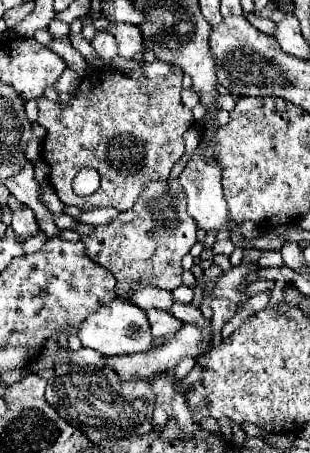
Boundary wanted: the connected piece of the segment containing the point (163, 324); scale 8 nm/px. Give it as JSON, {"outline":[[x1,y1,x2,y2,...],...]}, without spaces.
{"outline":[[151,309,151,311,147,311,147,317,149,317,149,323,151,323,153,337,171,335,171,333,175,333,175,331,179,331,183,327,183,323,179,319,175,319,169,311]]}

